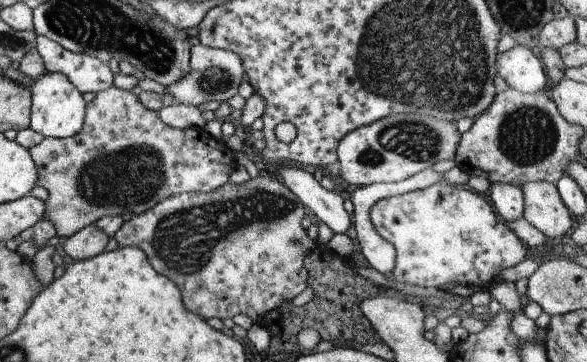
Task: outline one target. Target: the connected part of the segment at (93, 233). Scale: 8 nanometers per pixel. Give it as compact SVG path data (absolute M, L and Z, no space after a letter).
M92 224L66 237L63 246L58 249L64 257L81 261L102 253L108 244L108 239L104 232Z

